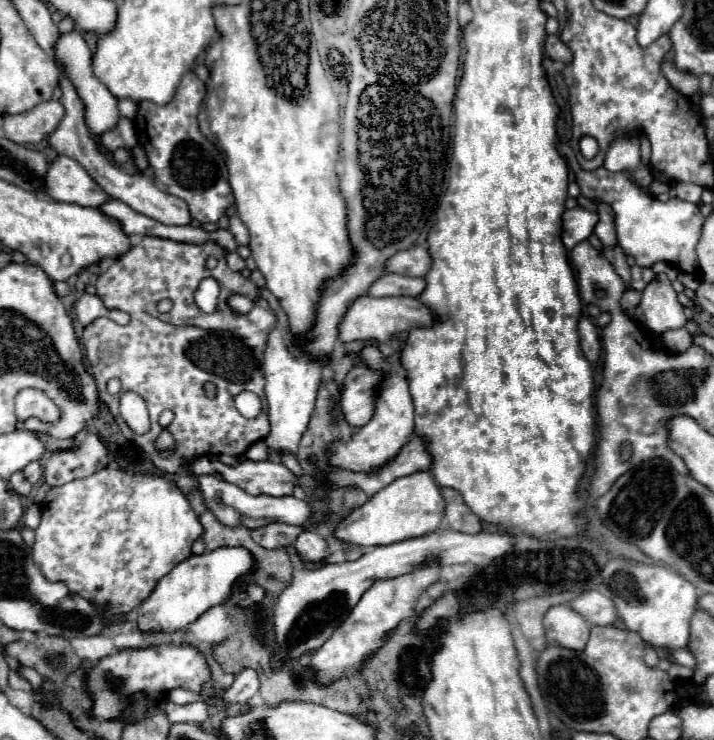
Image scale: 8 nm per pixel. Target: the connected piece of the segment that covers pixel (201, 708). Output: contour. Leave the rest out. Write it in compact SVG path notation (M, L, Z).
M165 702L165 716L177 724L177 722L189 722L189 724L203 724L213 712L217 712L221 706L209 706L205 702L193 702L185 706L175 706L173 702Z

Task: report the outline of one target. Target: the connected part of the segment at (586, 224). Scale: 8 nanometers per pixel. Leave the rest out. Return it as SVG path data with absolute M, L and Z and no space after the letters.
M577 206L573 210L565 210L563 212L563 232L561 232L561 240L563 240L565 248L569 250L575 244L587 240L589 234L593 232L595 224L597 224L595 212L589 212L581 206Z

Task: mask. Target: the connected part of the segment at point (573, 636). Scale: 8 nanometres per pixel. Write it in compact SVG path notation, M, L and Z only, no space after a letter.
M567 604L549 608L549 612L543 618L543 624L549 642L561 644L561 648L581 652L589 640L591 624Z

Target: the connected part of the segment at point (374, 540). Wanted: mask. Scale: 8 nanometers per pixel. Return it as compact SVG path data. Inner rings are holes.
M431 470L413 472L413 476L403 476L393 480L381 492L377 492L367 504L355 508L335 530L335 536L359 546L381 546L393 544L407 538L417 538L439 528L445 516L445 498L441 486L435 482Z

